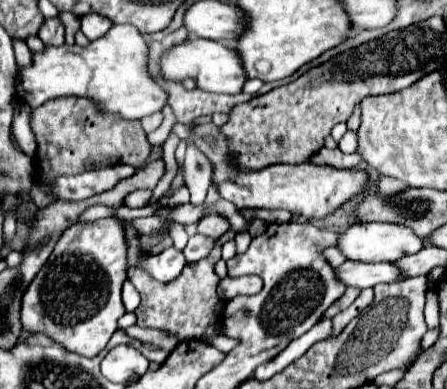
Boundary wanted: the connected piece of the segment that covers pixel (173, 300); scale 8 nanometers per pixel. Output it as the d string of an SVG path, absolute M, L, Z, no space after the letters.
M230 229L230 233L224 233L218 243L216 249L202 261L198 263L188 263L180 277L176 277L174 281L162 285L158 281L150 281L150 277L146 277L146 273L130 273L130 281L136 287L136 291L142 297L140 307L136 309L136 317L138 317L138 325L140 327L150 327L150 329L160 329L164 333L168 333L174 339L200 339L206 325L214 321L214 307L220 301L218 297L218 283L220 277L214 273L214 263L220 259L220 245L226 243L228 239L234 239L234 231Z

